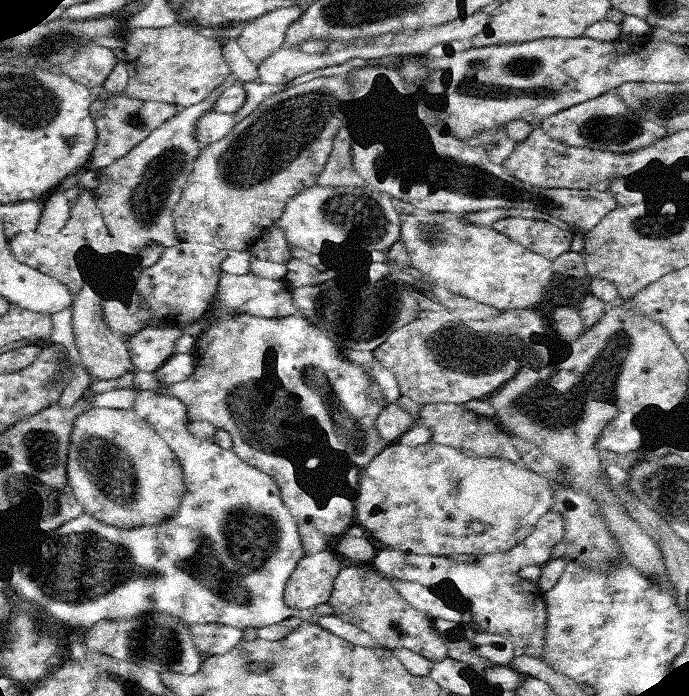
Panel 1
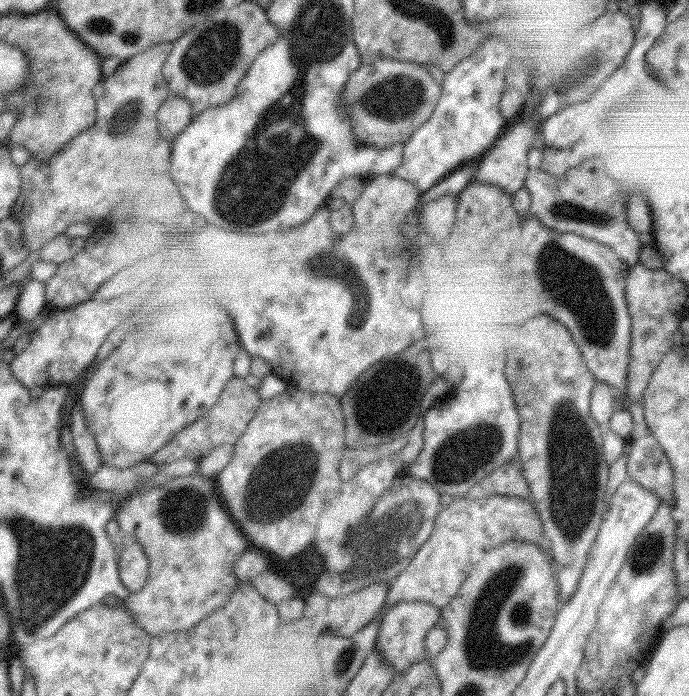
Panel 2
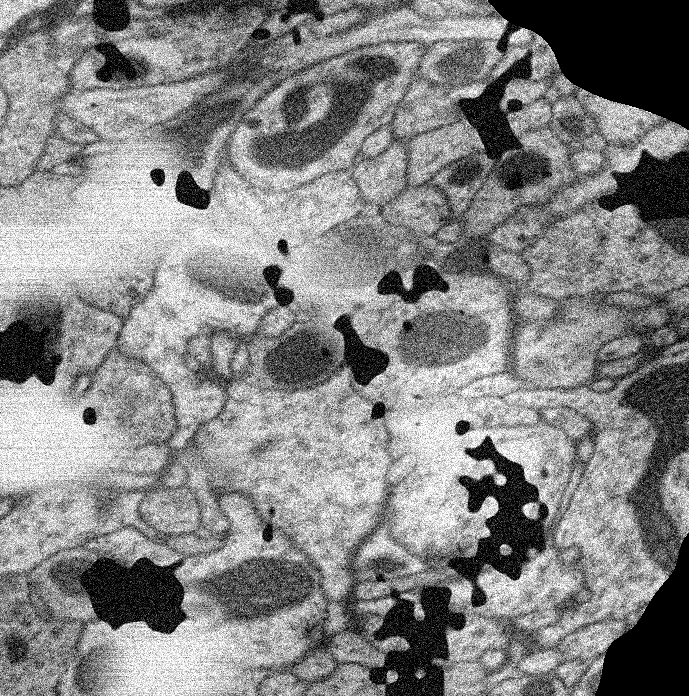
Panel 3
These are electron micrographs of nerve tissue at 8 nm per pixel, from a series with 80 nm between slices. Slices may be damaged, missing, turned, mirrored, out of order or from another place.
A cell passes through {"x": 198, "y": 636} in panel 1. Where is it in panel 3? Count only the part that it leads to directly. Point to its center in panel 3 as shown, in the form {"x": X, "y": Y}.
{"x": 281, "y": 687}

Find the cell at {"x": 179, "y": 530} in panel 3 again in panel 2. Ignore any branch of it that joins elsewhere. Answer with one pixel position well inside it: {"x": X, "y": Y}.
{"x": 321, "y": 306}

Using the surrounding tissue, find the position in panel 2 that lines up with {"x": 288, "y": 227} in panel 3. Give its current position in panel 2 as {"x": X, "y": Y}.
{"x": 455, "y": 527}

